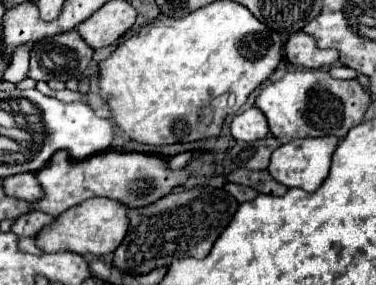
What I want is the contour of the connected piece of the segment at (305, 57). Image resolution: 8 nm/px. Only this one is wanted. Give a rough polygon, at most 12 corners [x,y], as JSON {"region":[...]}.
{"region":[[293,33],[285,43],[289,63],[319,69],[337,61],[313,37]]}

